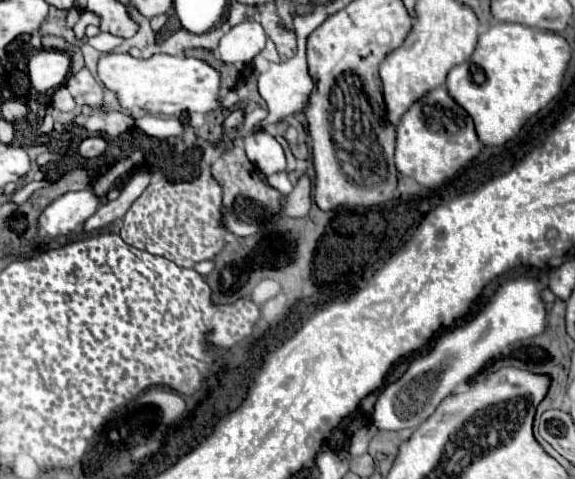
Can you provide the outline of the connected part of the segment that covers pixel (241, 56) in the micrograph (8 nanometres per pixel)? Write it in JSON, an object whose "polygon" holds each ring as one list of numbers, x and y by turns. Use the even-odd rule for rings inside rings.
{"polygon":[[242,21,228,29,222,37,220,47,216,49,216,57,232,63,246,65,250,63,266,45,266,33,258,21]]}

